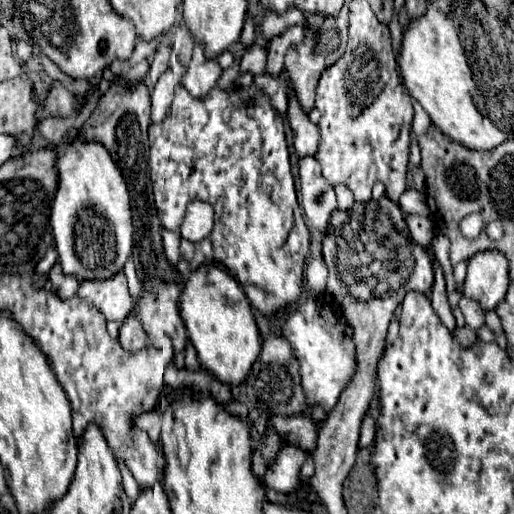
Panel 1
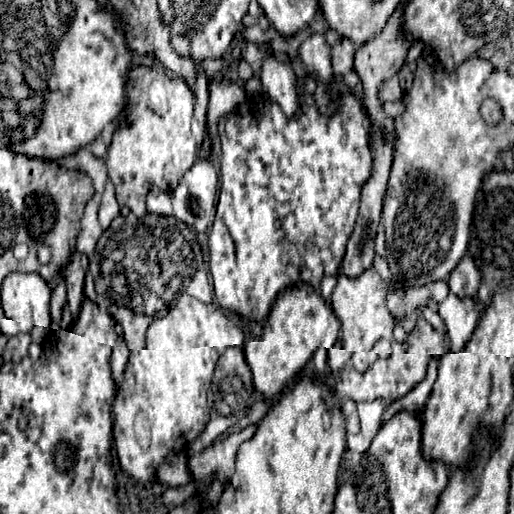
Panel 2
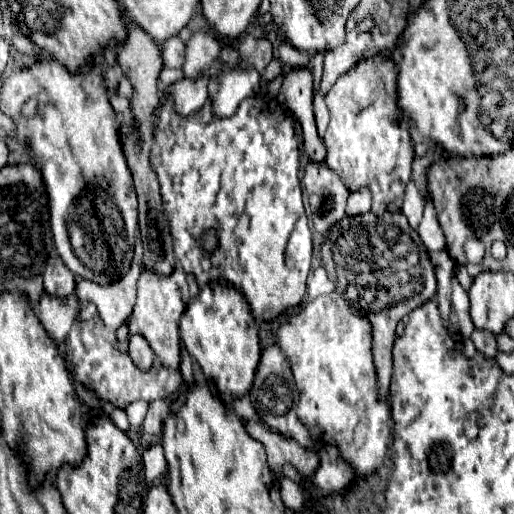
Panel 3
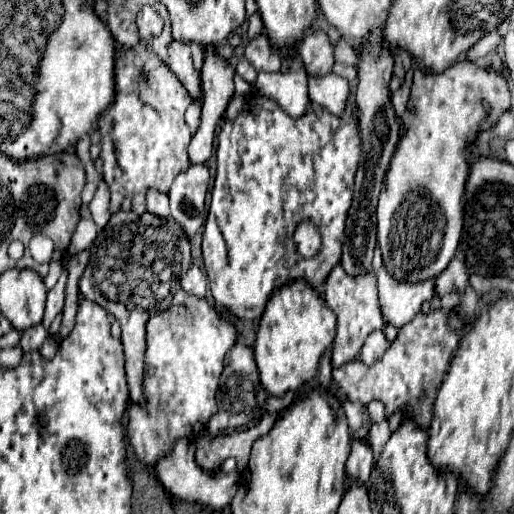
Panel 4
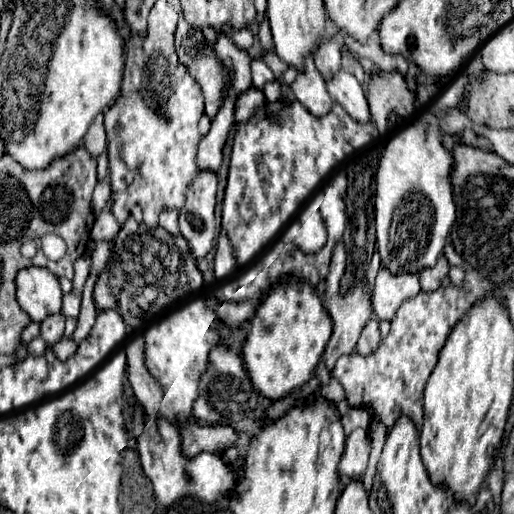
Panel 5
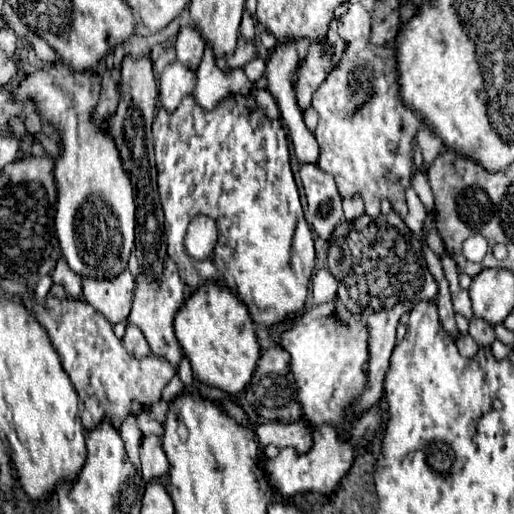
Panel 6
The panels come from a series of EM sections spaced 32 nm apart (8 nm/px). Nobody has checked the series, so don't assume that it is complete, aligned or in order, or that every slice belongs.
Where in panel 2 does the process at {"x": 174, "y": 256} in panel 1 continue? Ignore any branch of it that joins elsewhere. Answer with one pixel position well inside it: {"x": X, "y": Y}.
{"x": 360, "y": 303}

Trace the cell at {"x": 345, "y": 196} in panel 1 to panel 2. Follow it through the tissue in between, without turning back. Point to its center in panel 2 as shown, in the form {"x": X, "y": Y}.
{"x": 157, "y": 202}

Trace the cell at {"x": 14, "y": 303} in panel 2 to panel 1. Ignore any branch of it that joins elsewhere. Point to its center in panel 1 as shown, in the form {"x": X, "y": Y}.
{"x": 488, "y": 278}

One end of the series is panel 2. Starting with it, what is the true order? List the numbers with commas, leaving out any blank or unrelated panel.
2, 3, 4, 6, 5, 1

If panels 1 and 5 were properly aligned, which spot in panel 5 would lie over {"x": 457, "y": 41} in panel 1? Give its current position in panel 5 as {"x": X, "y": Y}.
{"x": 58, "y": 39}

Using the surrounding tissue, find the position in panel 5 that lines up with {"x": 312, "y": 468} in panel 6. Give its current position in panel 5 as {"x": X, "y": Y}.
{"x": 180, "y": 477}

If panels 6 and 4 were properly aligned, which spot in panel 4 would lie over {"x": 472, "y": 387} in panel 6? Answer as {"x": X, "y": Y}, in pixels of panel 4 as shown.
{"x": 44, "y": 387}

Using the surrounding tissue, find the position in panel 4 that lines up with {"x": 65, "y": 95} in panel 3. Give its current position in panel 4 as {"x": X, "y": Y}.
{"x": 448, "y": 95}

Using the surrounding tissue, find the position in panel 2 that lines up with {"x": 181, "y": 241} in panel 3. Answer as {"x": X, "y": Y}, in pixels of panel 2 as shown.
{"x": 340, "y": 242}

